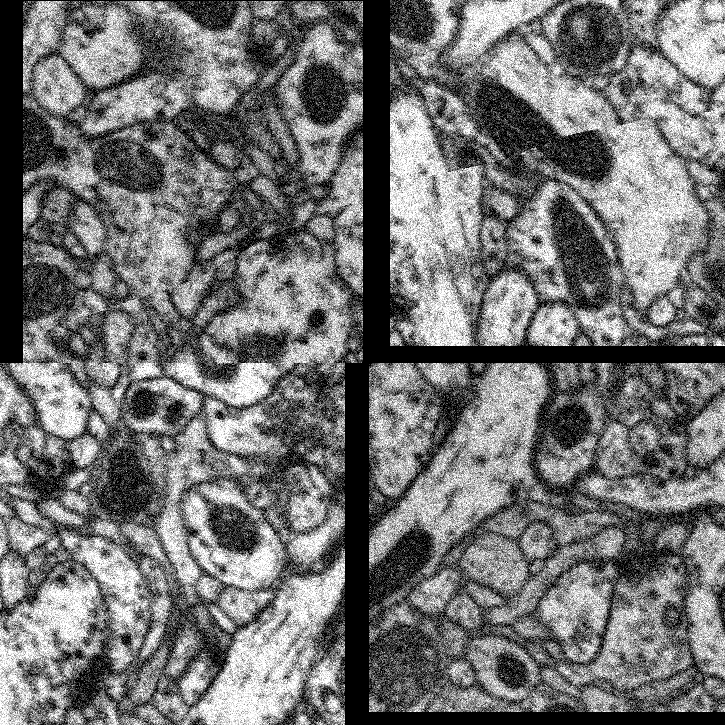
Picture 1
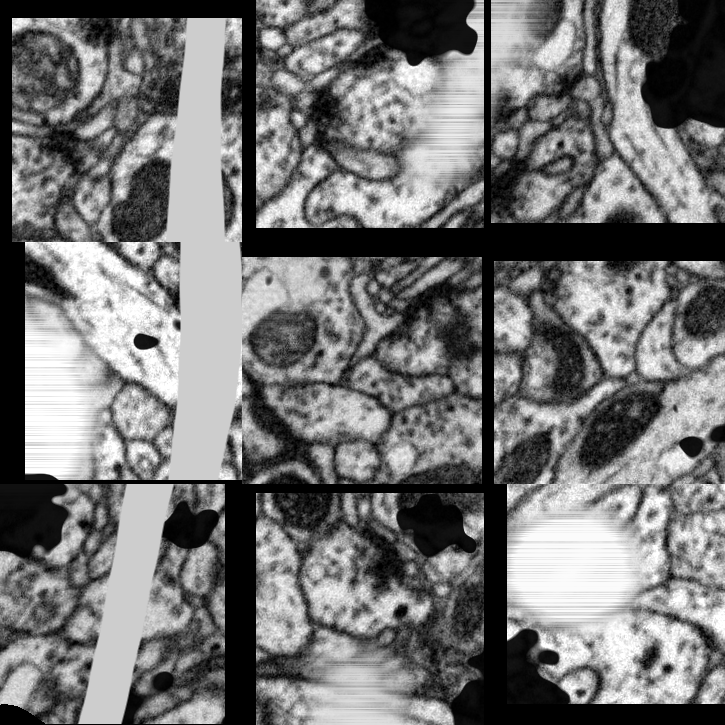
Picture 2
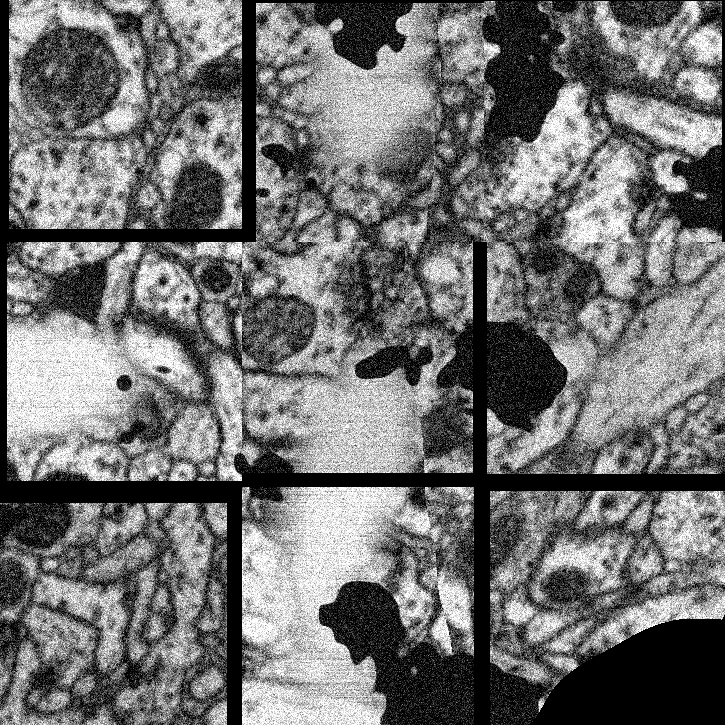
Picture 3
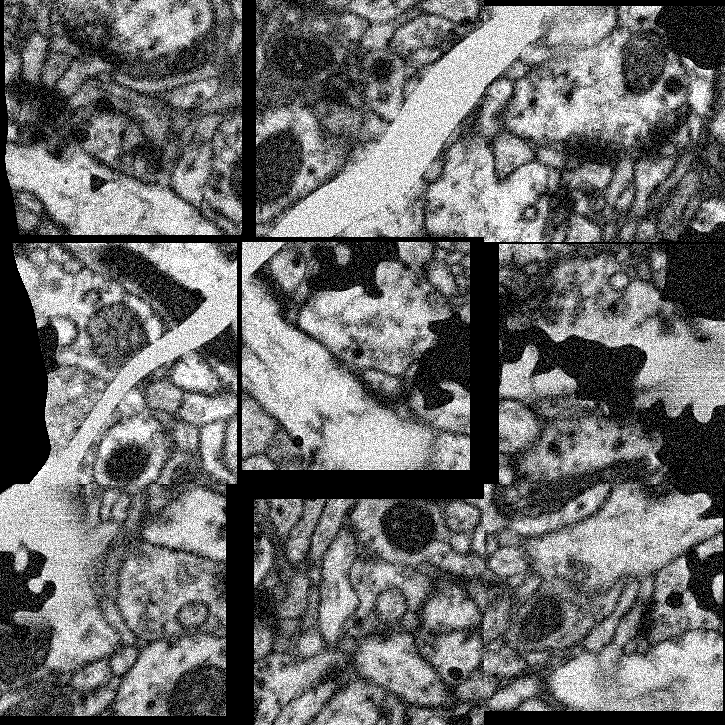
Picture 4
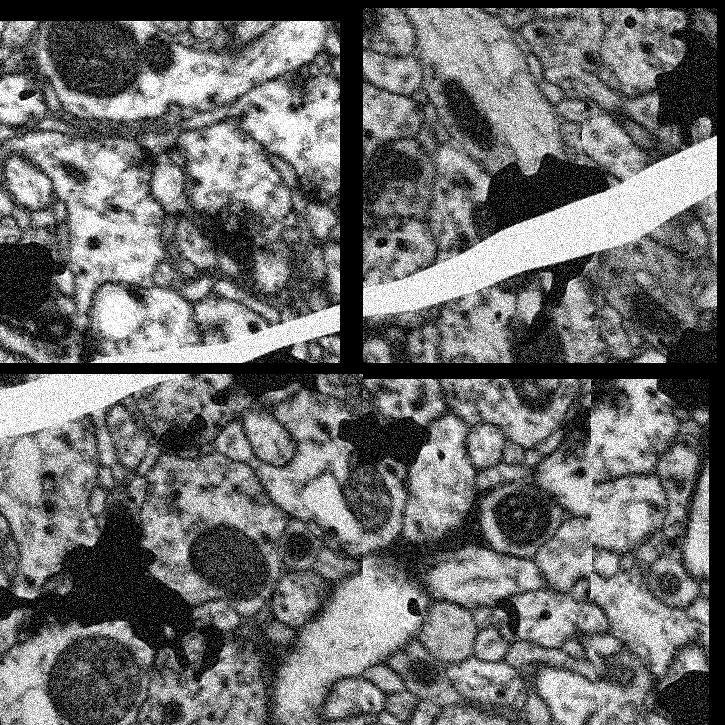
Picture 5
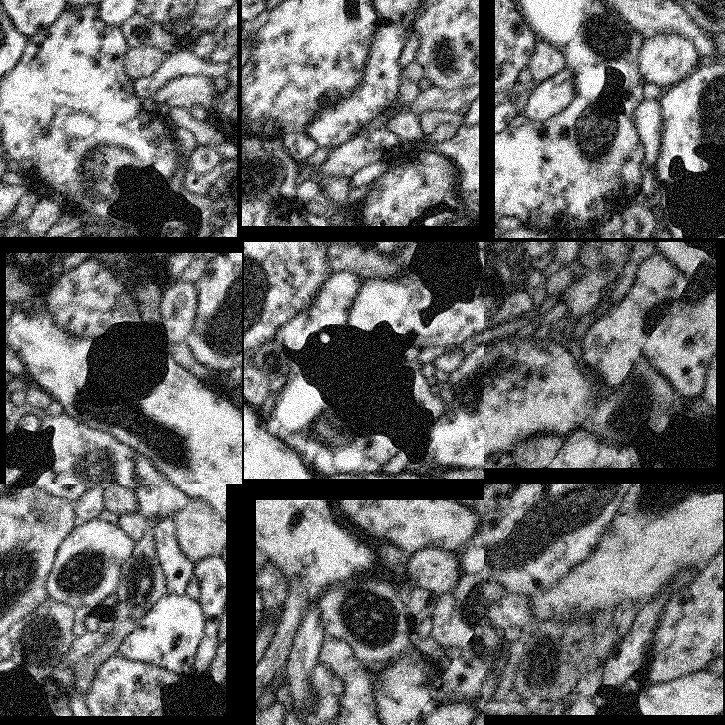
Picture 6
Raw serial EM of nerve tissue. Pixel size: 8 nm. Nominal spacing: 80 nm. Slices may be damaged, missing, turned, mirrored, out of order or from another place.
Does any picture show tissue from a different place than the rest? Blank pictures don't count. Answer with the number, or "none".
none

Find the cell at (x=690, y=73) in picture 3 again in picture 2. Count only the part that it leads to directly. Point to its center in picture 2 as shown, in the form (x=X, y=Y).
(x=711, y=132)

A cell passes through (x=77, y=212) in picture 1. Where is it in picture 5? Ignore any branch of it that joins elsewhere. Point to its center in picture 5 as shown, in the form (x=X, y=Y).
(x=31, y=188)

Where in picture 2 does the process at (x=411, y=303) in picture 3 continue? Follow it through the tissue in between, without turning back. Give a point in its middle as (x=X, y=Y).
(x=397, y=392)

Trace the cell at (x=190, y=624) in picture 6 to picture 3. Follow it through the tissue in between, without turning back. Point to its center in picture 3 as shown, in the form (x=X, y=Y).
(x=104, y=605)

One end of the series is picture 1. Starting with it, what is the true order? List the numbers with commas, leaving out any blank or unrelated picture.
1, 4, 6, 2, 5, 3

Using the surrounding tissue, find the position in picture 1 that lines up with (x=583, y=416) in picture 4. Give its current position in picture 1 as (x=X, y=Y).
(x=498, y=243)

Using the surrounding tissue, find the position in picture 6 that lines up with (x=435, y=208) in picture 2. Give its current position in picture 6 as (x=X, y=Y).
(x=480, y=321)

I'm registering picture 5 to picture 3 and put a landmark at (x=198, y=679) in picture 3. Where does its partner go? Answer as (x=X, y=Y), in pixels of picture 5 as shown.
(x=659, y=593)

